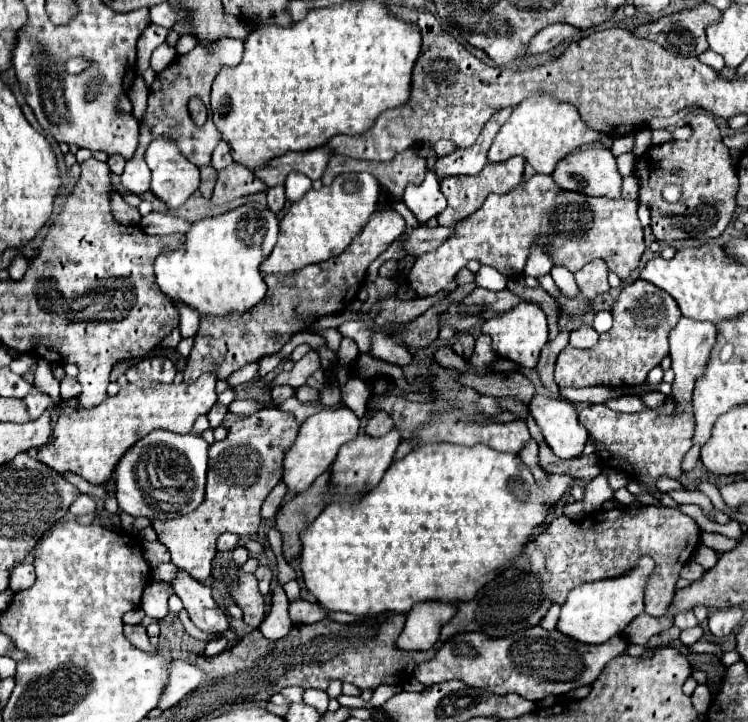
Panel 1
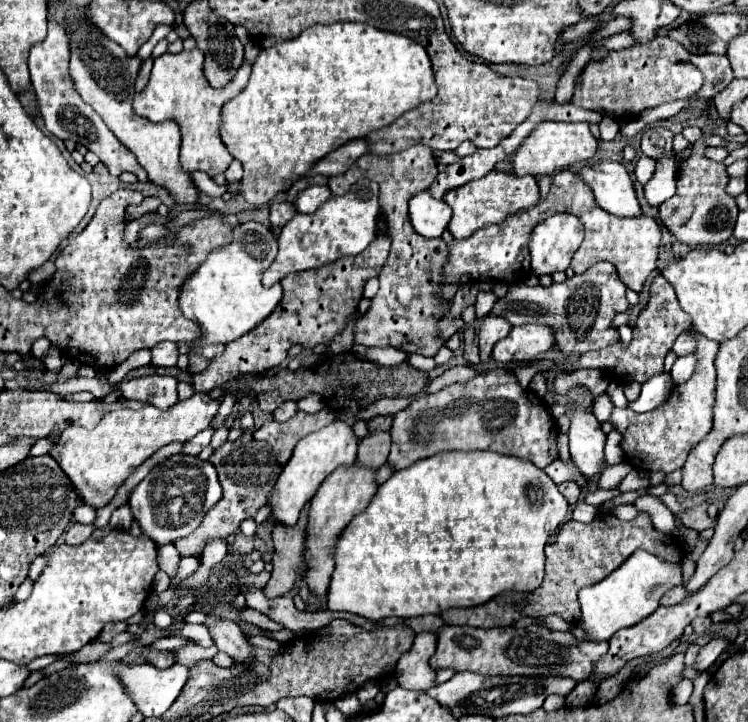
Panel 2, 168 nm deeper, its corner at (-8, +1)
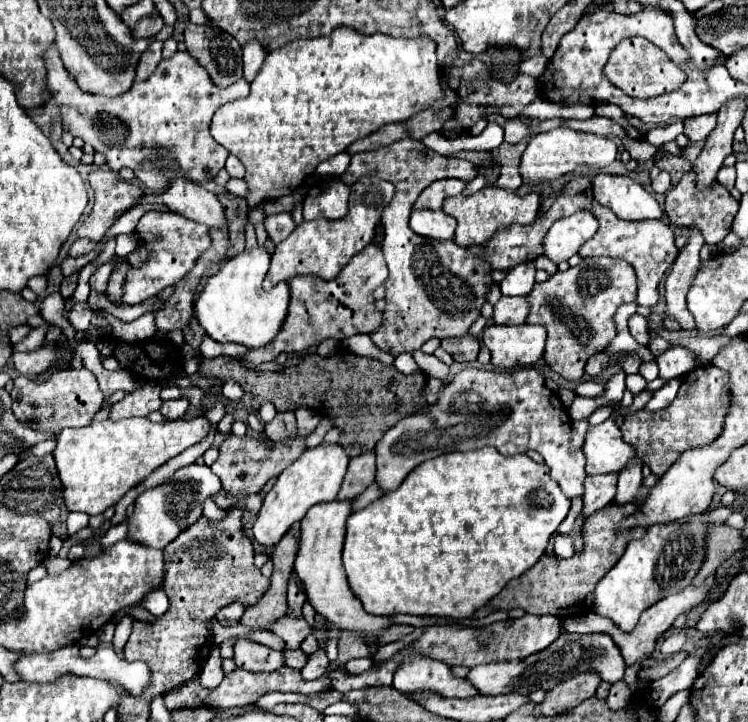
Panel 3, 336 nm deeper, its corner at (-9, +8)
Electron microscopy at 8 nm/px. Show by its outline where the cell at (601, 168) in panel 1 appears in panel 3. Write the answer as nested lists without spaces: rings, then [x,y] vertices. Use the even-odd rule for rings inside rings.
[[[599,173],[593,179],[593,195],[601,205],[609,207],[617,217],[627,221],[661,219],[663,215],[655,195],[645,191],[629,175]]]

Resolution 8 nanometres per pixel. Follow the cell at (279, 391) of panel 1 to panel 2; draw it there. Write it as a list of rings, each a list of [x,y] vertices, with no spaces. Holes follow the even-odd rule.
[[[288,400],[288,402],[280,404],[280,406],[278,406],[278,410],[274,410],[272,418],[274,418],[276,422],[286,422],[286,420],[290,420],[290,418],[292,418],[296,412],[298,412],[298,406],[296,406],[296,402]]]

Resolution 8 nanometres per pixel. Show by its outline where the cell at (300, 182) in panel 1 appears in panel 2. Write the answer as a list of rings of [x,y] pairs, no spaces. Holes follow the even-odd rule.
[[[310,186],[308,190],[300,192],[300,196],[296,200],[296,210],[304,212],[304,214],[312,214],[322,204],[326,204],[330,200],[330,196],[332,196],[332,192],[328,186]]]

